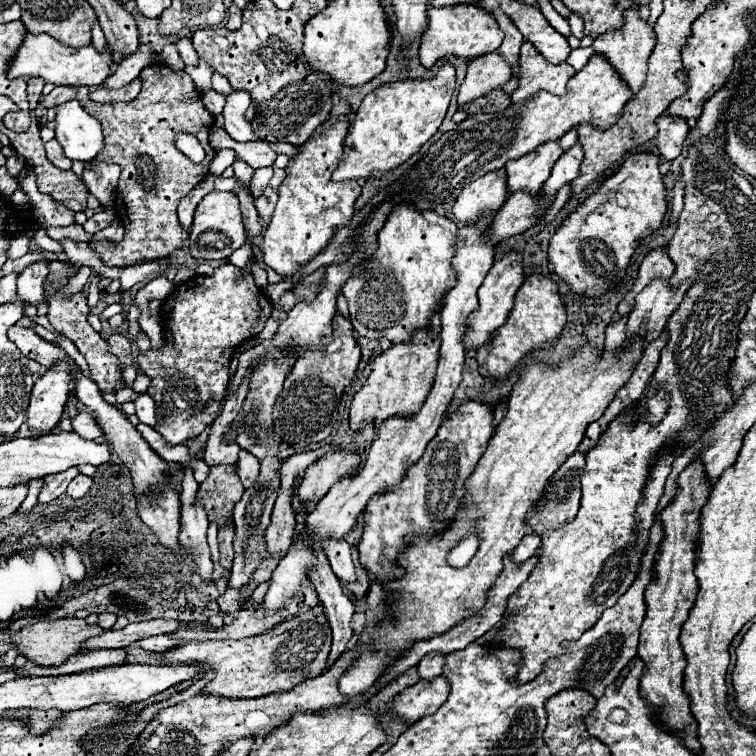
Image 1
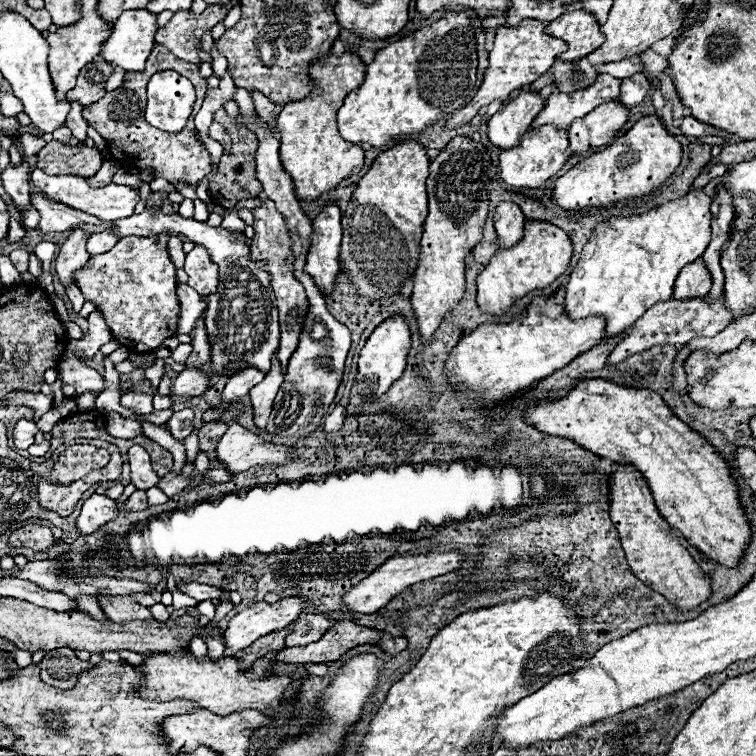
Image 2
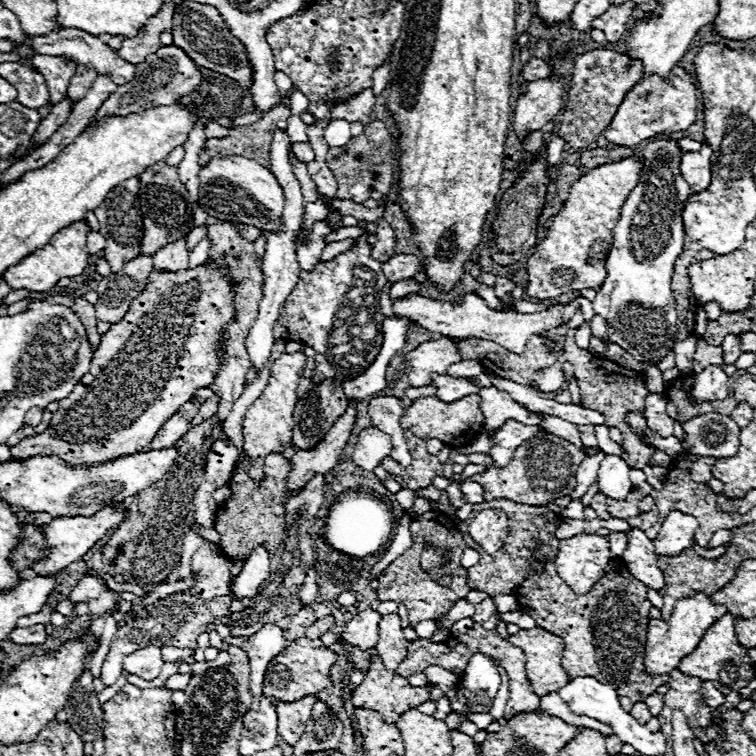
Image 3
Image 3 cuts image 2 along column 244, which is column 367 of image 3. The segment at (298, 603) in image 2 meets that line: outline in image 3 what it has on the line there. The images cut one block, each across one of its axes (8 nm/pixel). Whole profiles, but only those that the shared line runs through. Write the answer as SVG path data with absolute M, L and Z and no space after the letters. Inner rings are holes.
M372 608L358 612L346 626L342 632L342 638L352 644L352 646L360 646L362 650L374 648L374 644L378 642L378 624L380 624L380 614Z

